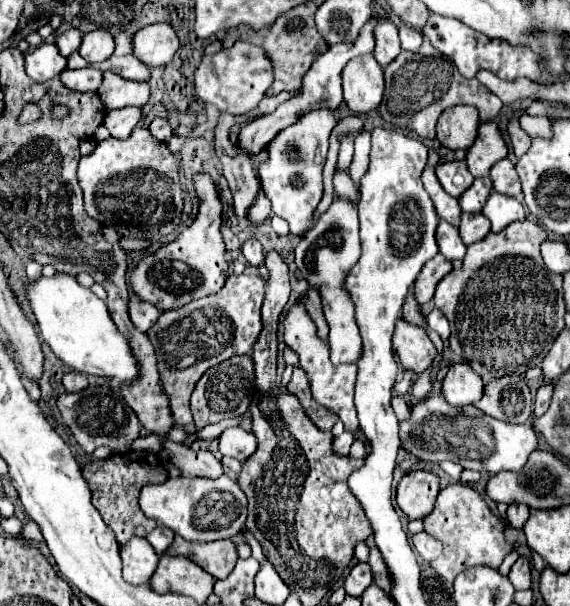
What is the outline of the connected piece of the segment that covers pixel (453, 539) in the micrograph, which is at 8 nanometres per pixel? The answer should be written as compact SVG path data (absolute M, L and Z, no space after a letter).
M450 484L440 490L432 514L424 518L424 530L444 544L442 556L431 564L444 580L452 584L462 570L472 566L500 568L502 560L514 550L504 536L504 526L498 516L490 512L488 504L476 490L464 484Z

